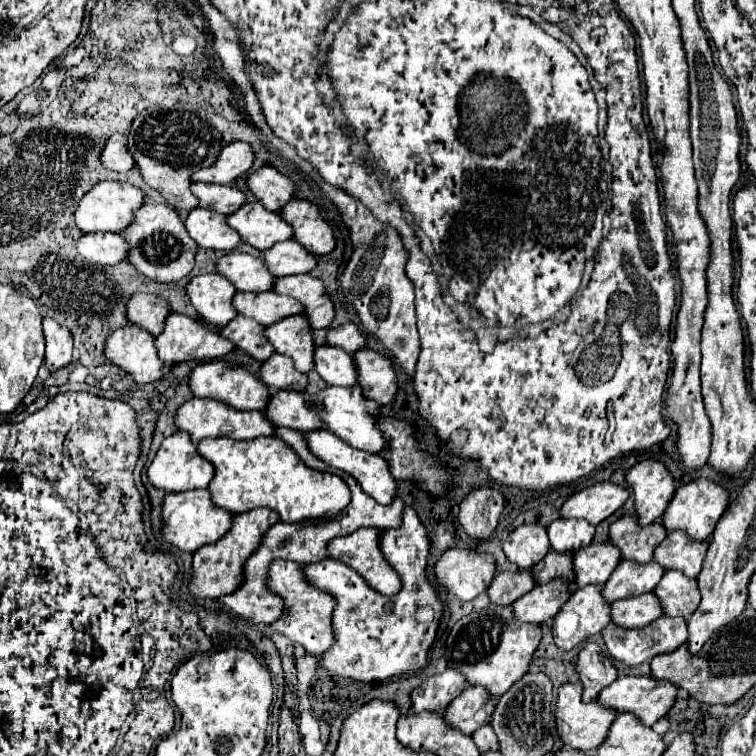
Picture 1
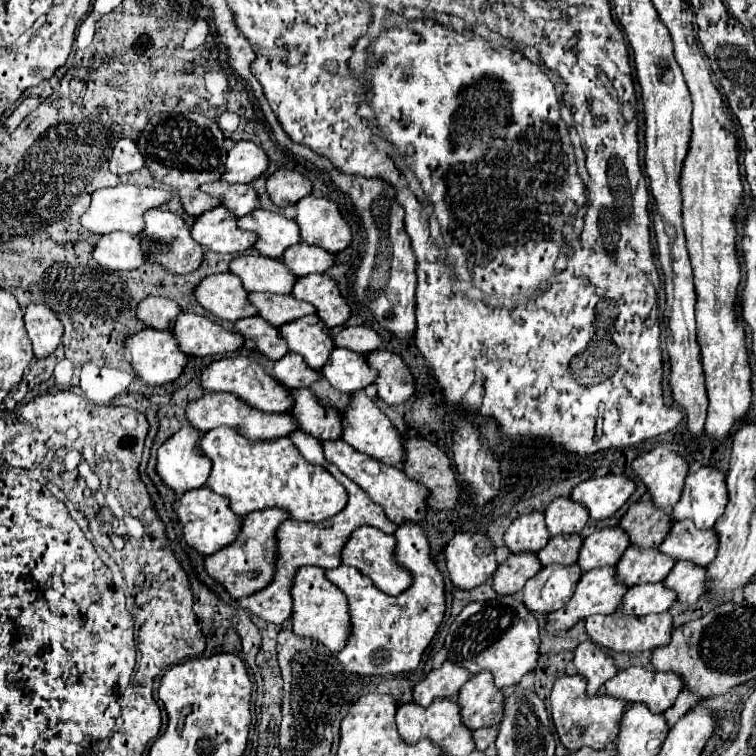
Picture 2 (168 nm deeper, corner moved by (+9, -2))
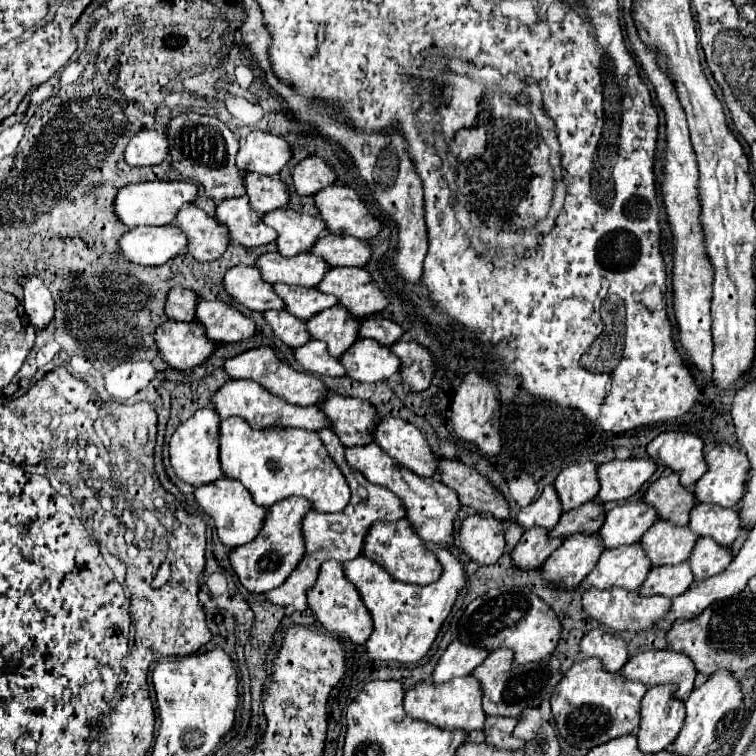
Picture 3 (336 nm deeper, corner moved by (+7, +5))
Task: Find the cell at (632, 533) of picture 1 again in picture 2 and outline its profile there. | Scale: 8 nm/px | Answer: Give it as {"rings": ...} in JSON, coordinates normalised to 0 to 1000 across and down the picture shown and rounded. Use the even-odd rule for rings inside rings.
{"rings":[[[844,660],[823,684],[820,697],[833,708],[839,721],[870,724],[889,700],[889,692],[892,687],[881,673],[868,671],[860,660]]]}

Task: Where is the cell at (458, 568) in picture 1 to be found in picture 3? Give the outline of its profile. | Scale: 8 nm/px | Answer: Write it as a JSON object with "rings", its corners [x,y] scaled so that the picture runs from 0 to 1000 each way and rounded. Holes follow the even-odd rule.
{"rings":[[[619,683],[608,696],[606,725],[622,743],[635,749],[656,746],[667,730],[667,701],[656,685]]]}

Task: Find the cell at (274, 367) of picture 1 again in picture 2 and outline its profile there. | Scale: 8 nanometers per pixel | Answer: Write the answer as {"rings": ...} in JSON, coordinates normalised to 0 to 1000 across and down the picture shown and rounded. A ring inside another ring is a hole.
{"rings":[[[381,467],[370,478],[365,478],[362,499],[378,512],[402,515],[402,512],[413,509],[415,504],[421,504],[426,496],[423,496],[423,491],[413,491],[407,485],[407,480],[402,480],[402,475],[397,475],[397,470]]]}

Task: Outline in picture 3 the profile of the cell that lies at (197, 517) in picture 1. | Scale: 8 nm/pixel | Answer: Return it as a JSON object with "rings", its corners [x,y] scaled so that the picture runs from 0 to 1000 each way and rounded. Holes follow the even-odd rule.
{"rings":[[[291,632],[286,638],[262,643],[257,648],[257,659],[267,669],[267,675],[275,683],[283,685],[283,693],[286,693],[286,701],[288,701],[288,712],[302,725],[312,725],[312,722],[320,722],[320,720],[336,714],[336,709],[341,706],[341,701],[347,696],[349,680],[352,680],[352,672],[339,669],[333,664],[331,651],[325,651],[325,646],[320,640],[315,640],[315,635]]]}

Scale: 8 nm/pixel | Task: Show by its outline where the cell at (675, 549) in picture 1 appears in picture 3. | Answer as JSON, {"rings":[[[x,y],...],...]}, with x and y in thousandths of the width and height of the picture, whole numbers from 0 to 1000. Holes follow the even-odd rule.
{"rings":[[[921,667],[913,677],[910,698],[923,709],[937,709],[947,720],[966,722],[979,701],[976,677],[968,672],[950,672],[947,667]]]}

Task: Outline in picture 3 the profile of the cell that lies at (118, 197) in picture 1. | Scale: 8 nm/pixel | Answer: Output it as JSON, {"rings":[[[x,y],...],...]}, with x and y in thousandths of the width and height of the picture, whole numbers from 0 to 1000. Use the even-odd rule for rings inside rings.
{"rings":[[[206,238],[206,241],[183,241],[183,243],[167,243],[153,254],[153,262],[148,267],[151,286],[156,288],[159,296],[169,302],[180,299],[217,299],[230,294],[230,280],[241,275],[243,270],[251,270],[259,262],[262,246],[257,241],[243,241],[243,238]]]}

